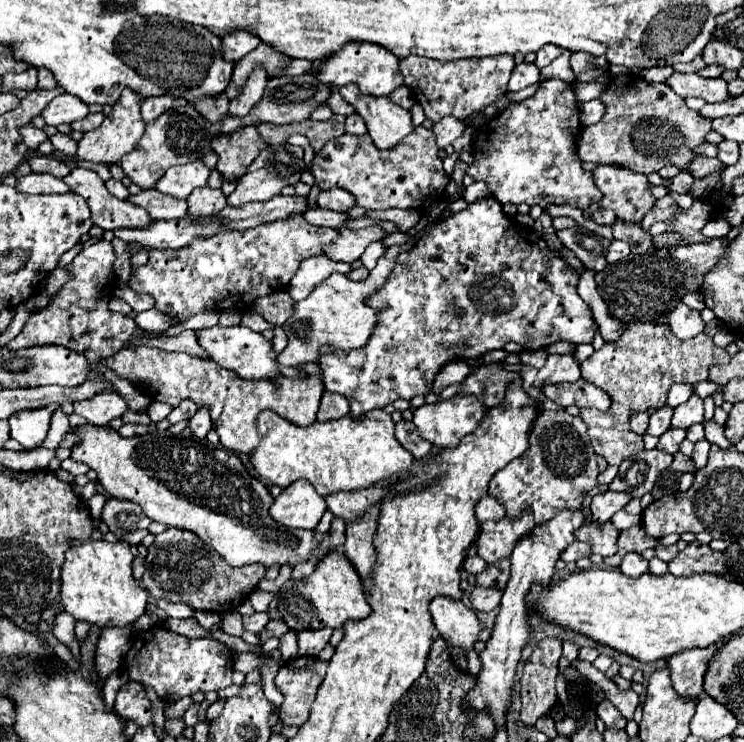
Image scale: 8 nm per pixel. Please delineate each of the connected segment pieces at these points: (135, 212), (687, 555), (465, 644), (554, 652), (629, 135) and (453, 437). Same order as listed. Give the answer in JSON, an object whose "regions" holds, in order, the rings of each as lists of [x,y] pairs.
{"regions":[[[[76,167],[62,181],[86,199],[92,211],[92,223],[102,229],[144,229],[152,223],[152,217],[148,217],[144,209],[112,197],[104,181],[90,169]]],[[[698,541],[690,543],[684,551],[676,555],[670,563],[672,575],[696,575],[696,573],[728,573],[726,557],[720,551],[712,551],[708,545]]],[[[436,597],[430,605],[430,613],[440,637],[444,637],[450,647],[462,649],[466,653],[469,673],[478,675],[481,665],[474,645],[478,643],[482,623],[476,613],[462,601],[452,601],[448,597]]],[[[556,637],[542,639],[530,659],[524,665],[524,675],[520,679],[522,711],[520,719],[524,723],[536,723],[540,717],[550,715],[558,705],[558,693],[554,687],[558,673],[558,659],[562,655],[562,643]]],[[[634,73],[614,77],[600,99],[606,105],[606,115],[600,123],[584,127],[578,139],[578,155],[582,161],[620,165],[646,175],[660,171],[668,163],[680,171],[688,171],[690,163],[700,157],[696,147],[706,143],[708,131],[712,131],[712,119],[688,109],[684,99],[672,93],[672,87],[646,83]]],[[[454,395],[450,399],[438,401],[438,403],[418,407],[414,411],[414,425],[418,427],[420,435],[426,441],[436,445],[438,449],[448,449],[448,447],[456,447],[462,437],[476,431],[484,417],[486,417],[486,407],[480,405],[480,401],[476,397],[472,397],[472,395]]]]}

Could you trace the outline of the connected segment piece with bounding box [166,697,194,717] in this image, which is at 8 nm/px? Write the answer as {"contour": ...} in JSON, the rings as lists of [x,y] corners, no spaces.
{"contour":[[[184,697],[184,699],[180,699],[180,701],[172,703],[172,705],[170,705],[170,707],[166,707],[166,709],[168,709],[168,713],[170,713],[170,715],[174,715],[174,717],[182,717],[182,715],[186,713],[186,709],[188,709],[192,703],[194,703],[194,699],[192,699],[192,697]]]}

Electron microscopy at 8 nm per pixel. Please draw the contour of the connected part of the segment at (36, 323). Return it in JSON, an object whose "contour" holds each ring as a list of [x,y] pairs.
{"contour":[[[106,239],[84,247],[74,257],[74,261],[66,265],[66,271],[72,275],[72,279],[62,287],[62,291],[52,295],[50,303],[44,309],[38,309],[30,315],[24,329],[6,347],[16,351],[34,345],[62,345],[82,353],[90,363],[100,363],[102,359],[118,353],[124,343],[134,335],[138,325],[132,317],[108,309],[112,285],[116,279],[114,261],[114,247]]]}

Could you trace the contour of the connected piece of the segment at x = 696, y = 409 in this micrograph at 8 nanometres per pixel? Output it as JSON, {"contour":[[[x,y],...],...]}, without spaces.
{"contour":[[[692,395],[686,403],[678,405],[672,415],[672,425],[670,427],[682,427],[688,429],[694,423],[702,423],[704,419],[704,405],[698,395]]]}

